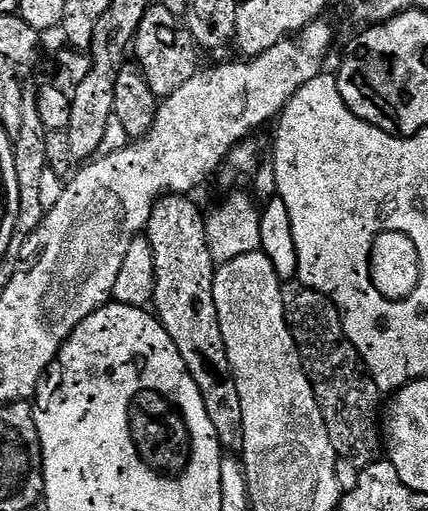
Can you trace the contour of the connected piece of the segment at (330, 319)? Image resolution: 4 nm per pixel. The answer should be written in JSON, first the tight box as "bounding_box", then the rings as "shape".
{"bounding_box":[283,281,383,468],"shape":[[[300,281],[284,284],[283,305],[285,320],[293,334],[297,352],[301,355],[303,369],[319,401],[319,409],[338,459],[351,461],[359,468],[378,462],[383,455],[383,427],[379,422],[383,393],[369,375],[355,345],[351,345],[347,333],[339,326],[336,305],[329,300],[328,295],[316,291],[314,287],[306,287]]]}

